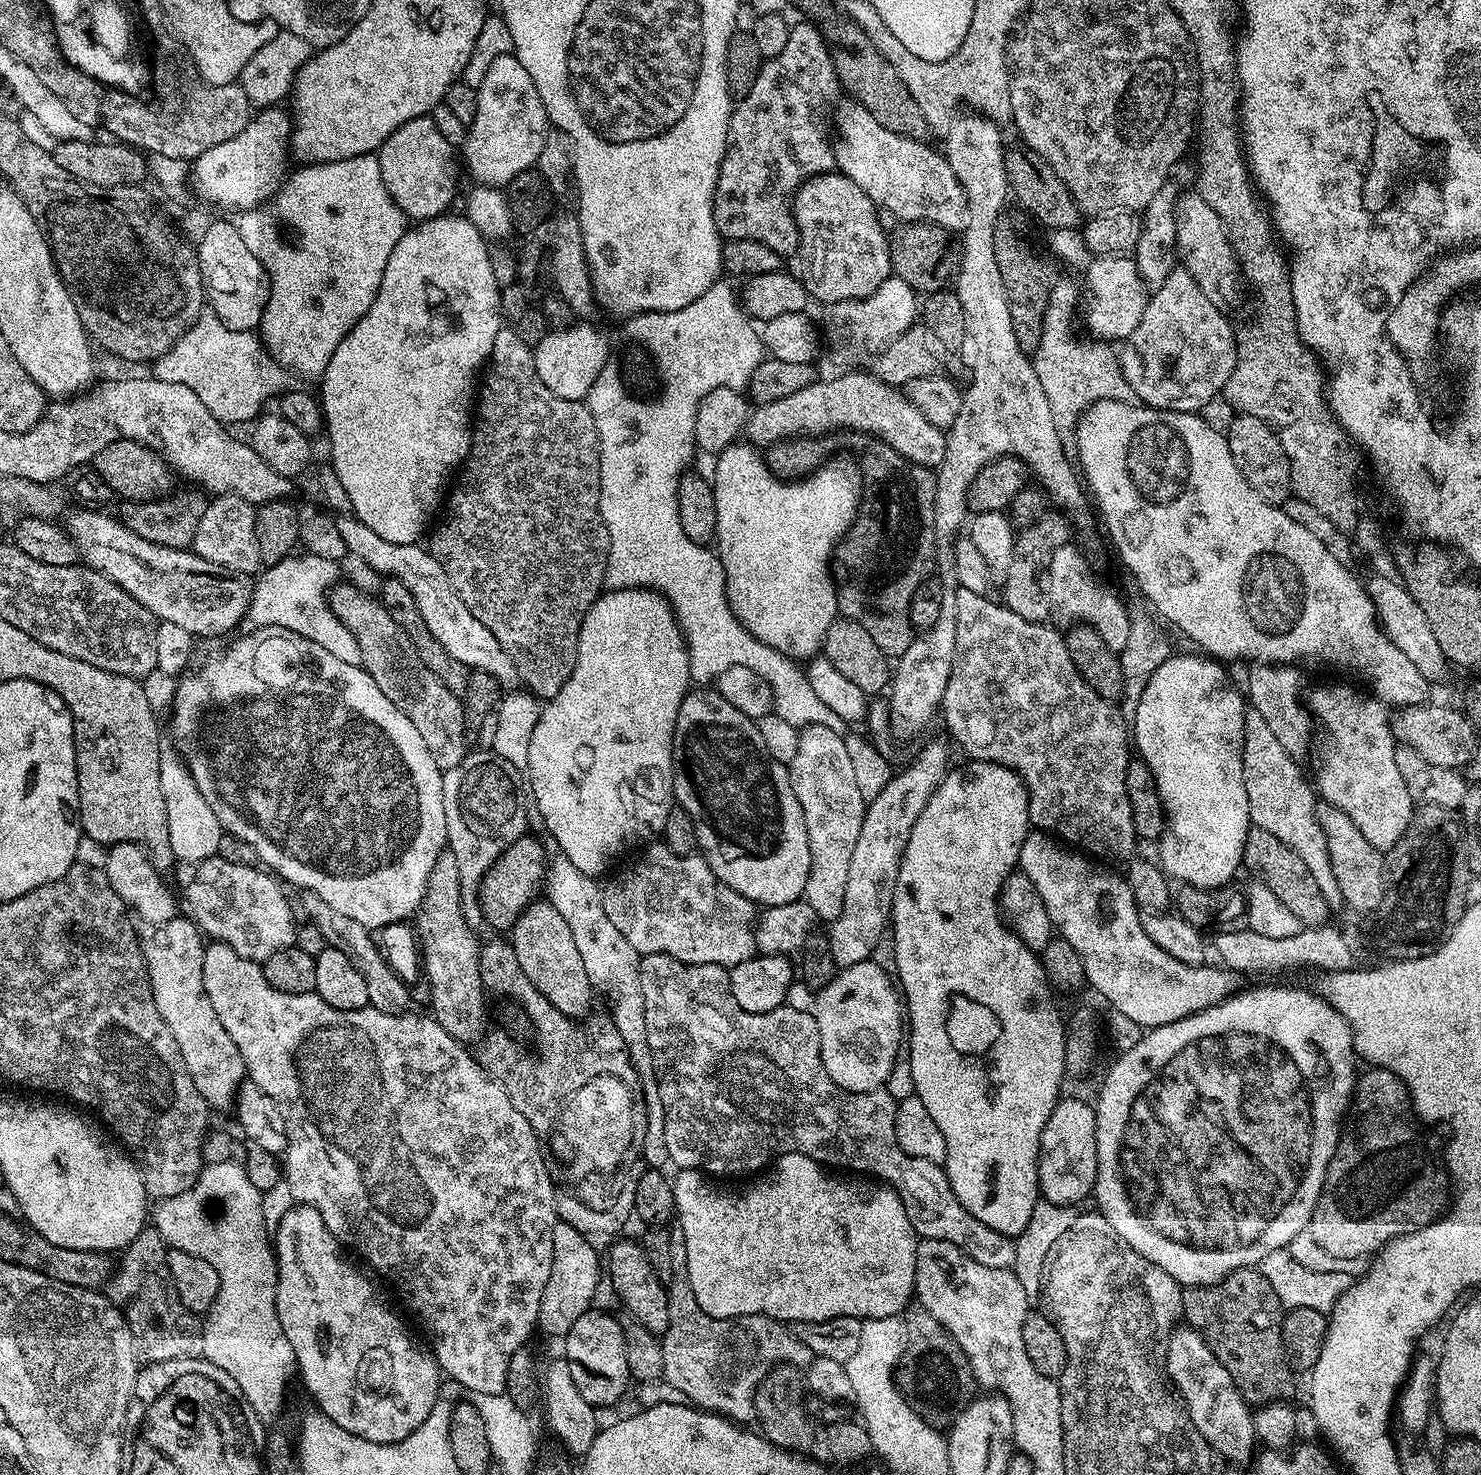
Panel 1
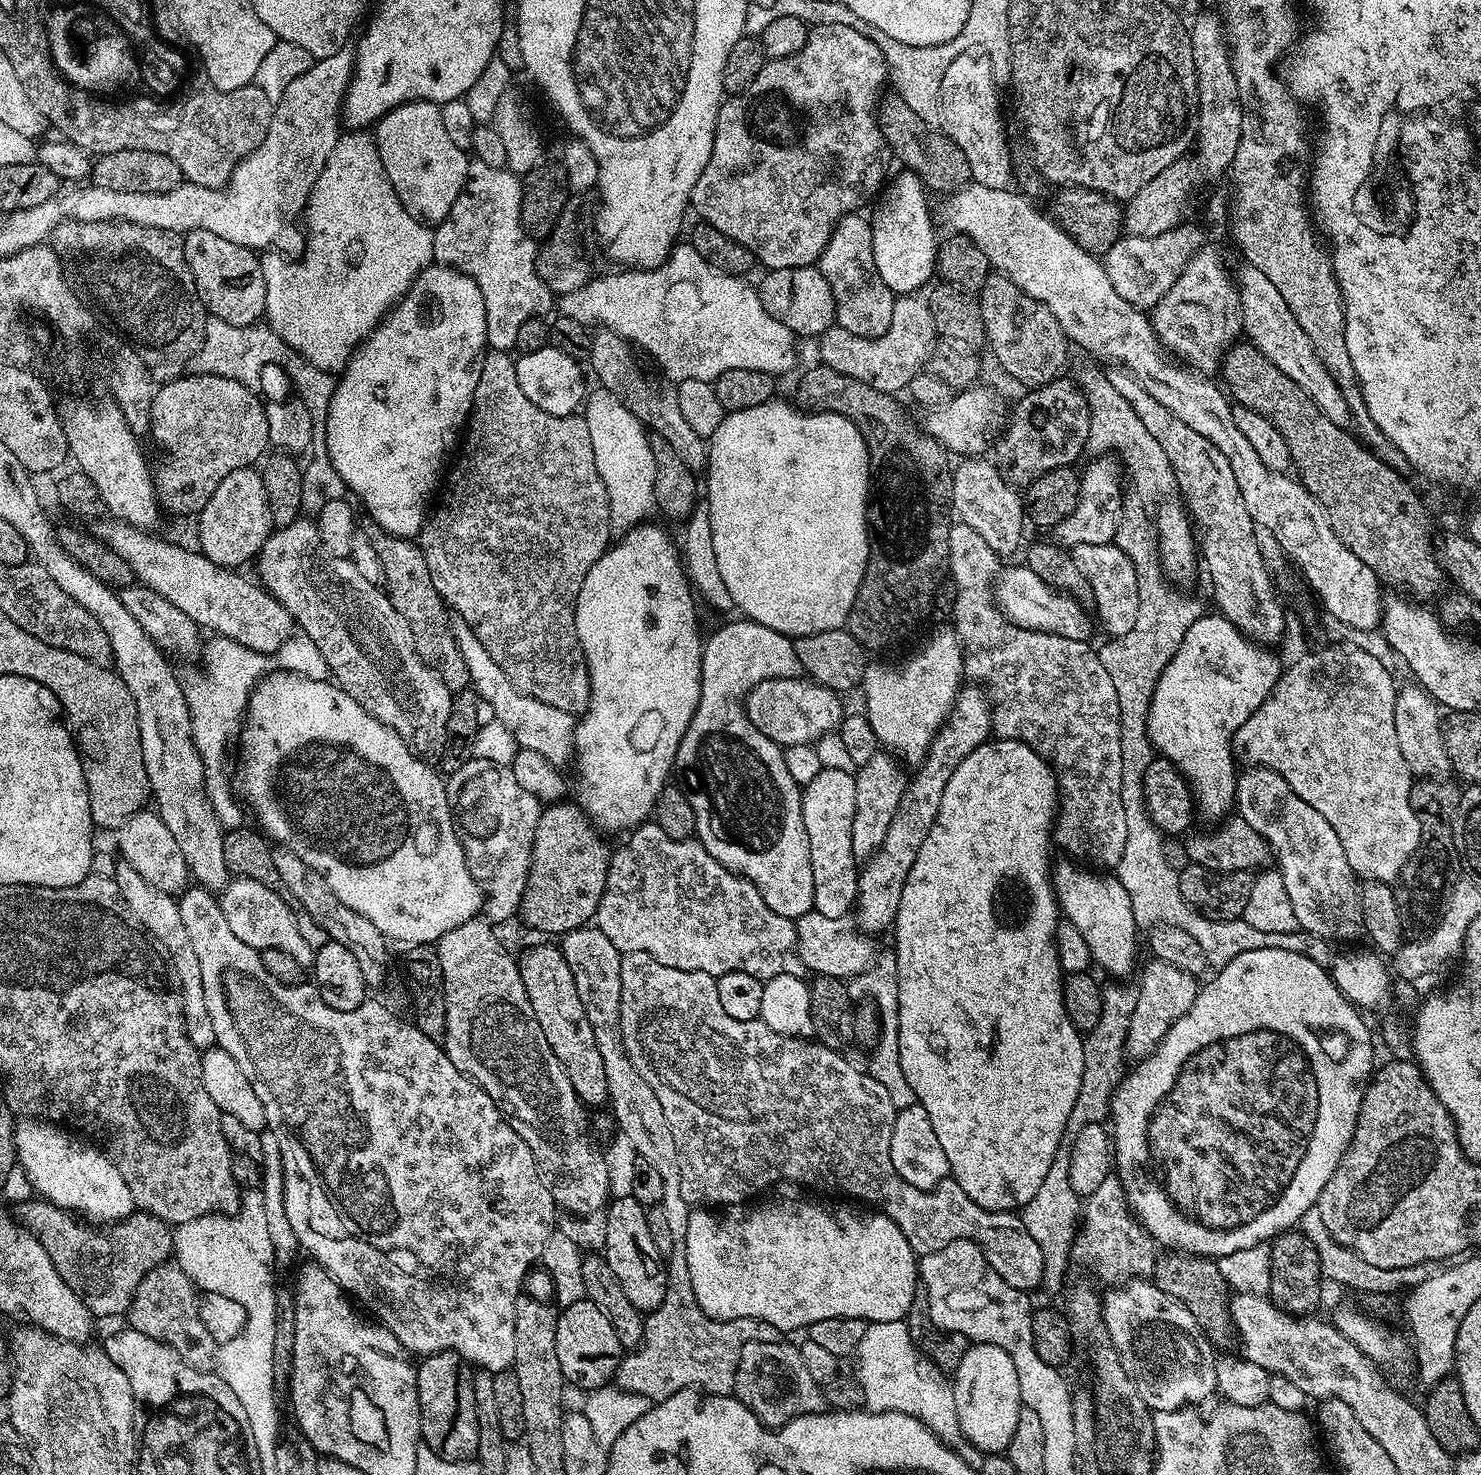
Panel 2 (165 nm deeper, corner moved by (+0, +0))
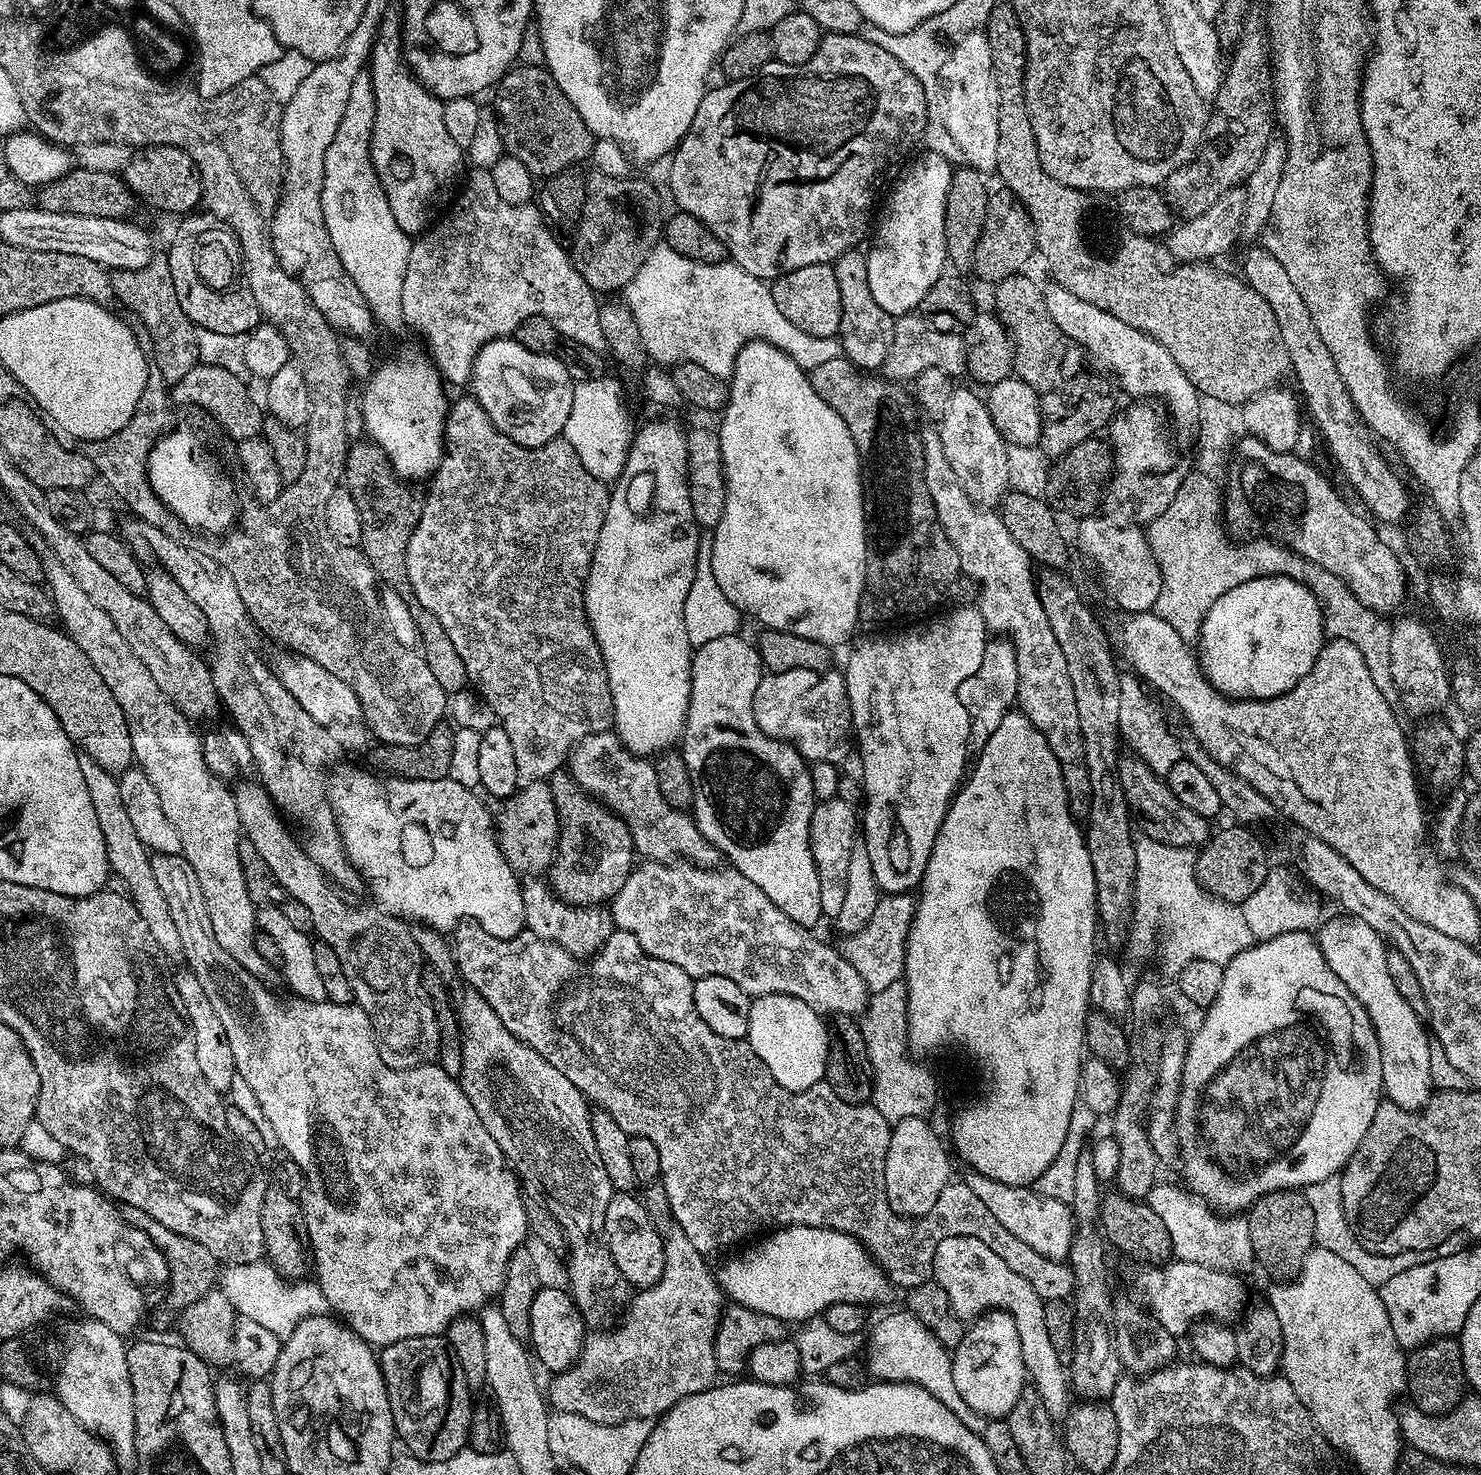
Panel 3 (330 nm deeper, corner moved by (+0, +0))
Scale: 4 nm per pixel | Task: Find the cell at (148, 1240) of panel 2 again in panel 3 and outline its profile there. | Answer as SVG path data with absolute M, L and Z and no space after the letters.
M125 1207L122 1215L127 1223L133 1224L138 1230L145 1232L166 1258L168 1263L168 1283L166 1285L168 1297L164 1300L164 1308L173 1318L179 1317L191 1304L198 1302L207 1292L211 1292L217 1287L218 1268L216 1272L216 1267L218 1267L218 1261L210 1254L210 1250L206 1250L206 1246L202 1246L182 1234L174 1234L174 1230L162 1226L162 1222L154 1222L154 1218L150 1218L137 1208Z

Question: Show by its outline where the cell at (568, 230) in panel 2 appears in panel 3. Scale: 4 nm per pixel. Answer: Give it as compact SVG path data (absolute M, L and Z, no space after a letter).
M592 170L587 173L584 185L588 201L580 216L580 225L570 244L572 265L582 274L582 278L597 294L616 294L628 287L628 283L638 274L642 262L658 247L662 240L662 215L660 216L660 196L648 180L632 180L631 175L610 178L607 174Z

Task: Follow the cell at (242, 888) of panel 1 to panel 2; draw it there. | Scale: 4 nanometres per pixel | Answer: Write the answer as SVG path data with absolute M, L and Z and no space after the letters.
M240 874L229 879L228 885L218 896L222 914L226 914L226 926L230 926L230 930L234 930L234 938L242 938L246 946L257 950L266 948L283 950L285 954L290 954L290 958L294 958L294 962L305 966L311 965L314 949L306 943L298 930L293 905L279 891L278 893L276 891L273 885L265 884L263 879L255 876Z

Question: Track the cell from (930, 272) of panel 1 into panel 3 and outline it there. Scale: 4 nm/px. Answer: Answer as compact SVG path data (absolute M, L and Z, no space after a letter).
M993 191L986 202L986 222L982 226L982 234L978 238L970 265L971 271L976 271L977 278L985 280L989 286L995 286L1011 276L1021 275L1027 269L1024 267L1028 259L1036 252L1036 228L1023 202L1012 192L999 191Z

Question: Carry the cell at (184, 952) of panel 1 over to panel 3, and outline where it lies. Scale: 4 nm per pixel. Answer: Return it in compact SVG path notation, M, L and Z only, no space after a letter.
M81 755L82 778L86 782L86 791L90 793L90 802L94 806L94 814L98 818L98 827L102 829L102 838L106 842L106 854L108 855L108 867L111 875L122 878L128 887L128 896L132 904L142 914L142 922L150 930L156 945L161 953L172 960L180 960L183 957L182 938L178 935L178 926L174 926L174 918L170 918L170 908L166 906L166 898L158 887L158 881L154 878L152 859L147 848L144 847L142 838L134 830L130 822L130 814L126 814L126 802L122 802L122 790L119 779L113 773L102 770L94 758Z

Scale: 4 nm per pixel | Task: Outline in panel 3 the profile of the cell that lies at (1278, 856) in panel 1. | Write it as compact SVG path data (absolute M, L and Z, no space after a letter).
M1127 755L1119 757L1117 770L1131 815L1135 818L1141 833L1152 841L1175 848L1194 848L1203 845L1208 838L1206 832L1210 824L1209 819L1182 805L1170 790L1167 781L1154 774L1139 756Z

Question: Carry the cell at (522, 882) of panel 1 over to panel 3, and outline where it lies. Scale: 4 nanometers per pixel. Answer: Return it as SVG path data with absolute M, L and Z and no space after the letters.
M571 771L555 772L546 783L560 815L560 837L550 869L552 890L566 904L607 905L622 890L633 870L632 832L615 812L609 812L595 796L582 790Z

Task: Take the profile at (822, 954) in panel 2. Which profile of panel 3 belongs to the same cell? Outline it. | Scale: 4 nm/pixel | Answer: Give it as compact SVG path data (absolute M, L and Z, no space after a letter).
M884 894L874 909L872 921L862 926L862 930L858 930L853 936L843 937L843 954L850 966L854 966L858 974L862 974L862 982L866 982L869 993L886 990L890 982L903 977L908 931L915 913L916 900L911 895Z

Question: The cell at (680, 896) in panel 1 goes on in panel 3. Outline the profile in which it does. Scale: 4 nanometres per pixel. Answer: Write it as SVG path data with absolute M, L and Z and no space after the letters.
M649 860L633 867L622 890L610 902L613 925L638 939L645 955L662 962L674 962L682 966L693 978L721 976L730 978L749 996L786 994L806 1002L810 1010L828 1018L837 1016L859 1017L868 1005L869 991L862 974L850 966L843 951L823 944L803 928L799 919L785 914L750 882L737 868L720 866L701 868L691 862L661 862Z

